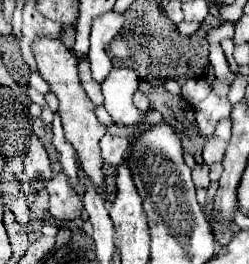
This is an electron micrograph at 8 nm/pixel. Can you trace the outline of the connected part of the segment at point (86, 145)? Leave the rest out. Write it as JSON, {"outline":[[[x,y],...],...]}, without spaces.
{"outline":[[[45,36],[35,38],[33,54],[35,54],[35,62],[37,62],[37,72],[51,86],[51,92],[59,98],[59,116],[61,116],[61,122],[63,122],[67,142],[75,148],[79,162],[81,162],[85,174],[89,176],[89,180],[95,186],[103,186],[105,176],[101,172],[103,162],[101,162],[101,152],[99,152],[99,140],[105,136],[107,128],[97,120],[95,104],[89,100],[89,96],[85,94],[85,90],[79,82],[77,58],[71,54],[71,50],[67,50],[63,46],[61,40],[53,40],[53,38],[45,38]]]}

